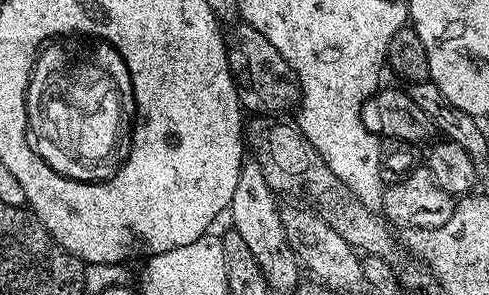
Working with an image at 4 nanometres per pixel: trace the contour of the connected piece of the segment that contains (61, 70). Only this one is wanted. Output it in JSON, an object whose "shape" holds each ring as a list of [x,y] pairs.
{"shape":[[[56,43],[49,44],[37,56],[26,81],[28,132],[34,132],[36,137],[32,148],[34,155],[38,155],[38,159],[42,159],[54,175],[62,175],[62,179],[71,184],[110,183],[110,179],[118,175],[120,166],[127,161],[132,146],[136,100],[132,94],[130,71],[120,52],[112,45],[100,43],[97,46],[96,65],[83,65],[66,50],[59,49]]]}

